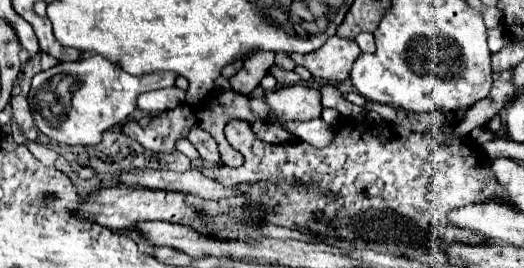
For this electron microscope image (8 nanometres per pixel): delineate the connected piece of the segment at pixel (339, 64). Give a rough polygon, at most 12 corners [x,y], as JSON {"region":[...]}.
{"region":[[332,36],[310,54],[288,54],[316,80],[350,78],[354,40]]}

